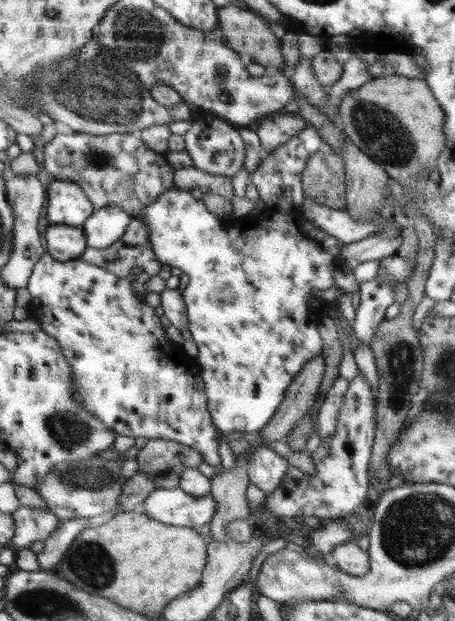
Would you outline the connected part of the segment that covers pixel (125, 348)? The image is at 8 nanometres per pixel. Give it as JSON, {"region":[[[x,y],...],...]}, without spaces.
{"region":[[[46,253],[32,269],[32,274],[28,279],[26,287],[31,294],[31,300],[26,307],[28,317],[34,317],[39,322],[40,330],[44,331],[47,335],[53,336],[59,342],[62,354],[72,369],[72,398],[77,403],[80,403],[91,415],[99,419],[101,424],[113,429],[113,432],[121,436],[132,438],[147,437],[148,440],[165,439],[181,443],[185,446],[195,447],[195,450],[203,454],[203,462],[211,467],[215,467],[216,476],[224,473],[219,453],[217,453],[219,430],[213,426],[212,419],[210,418],[208,399],[199,368],[195,367],[195,361],[186,360],[185,354],[179,351],[176,345],[167,338],[165,327],[161,324],[159,316],[155,314],[154,307],[151,307],[146,302],[142,302],[136,296],[130,278],[117,277],[113,272],[87,263],[81,257],[62,262]]]}

